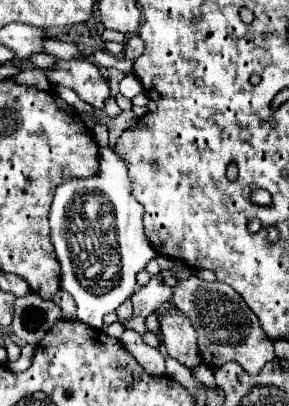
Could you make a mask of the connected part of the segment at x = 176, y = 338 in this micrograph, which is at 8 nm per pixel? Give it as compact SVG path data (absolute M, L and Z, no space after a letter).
M169 307L159 315L159 325L163 331L163 345L169 357L177 359L185 367L195 367L201 363L197 353L197 333L189 325L189 319L177 307Z

